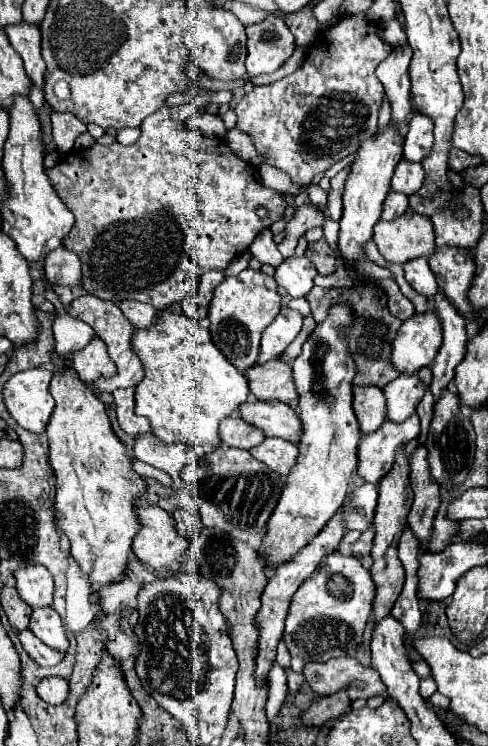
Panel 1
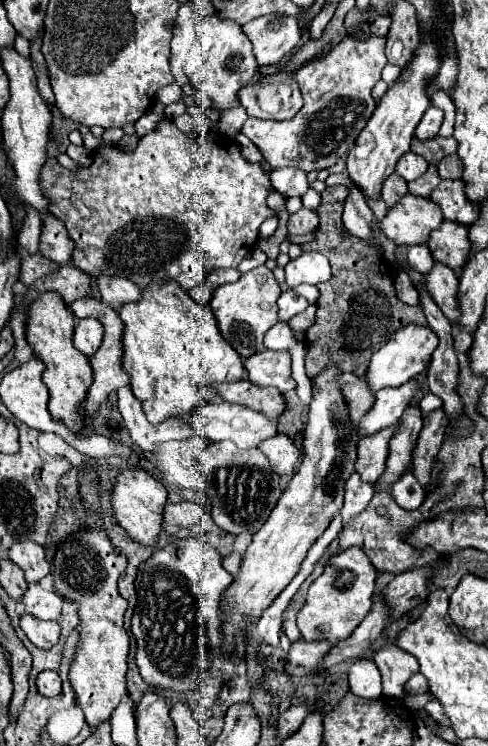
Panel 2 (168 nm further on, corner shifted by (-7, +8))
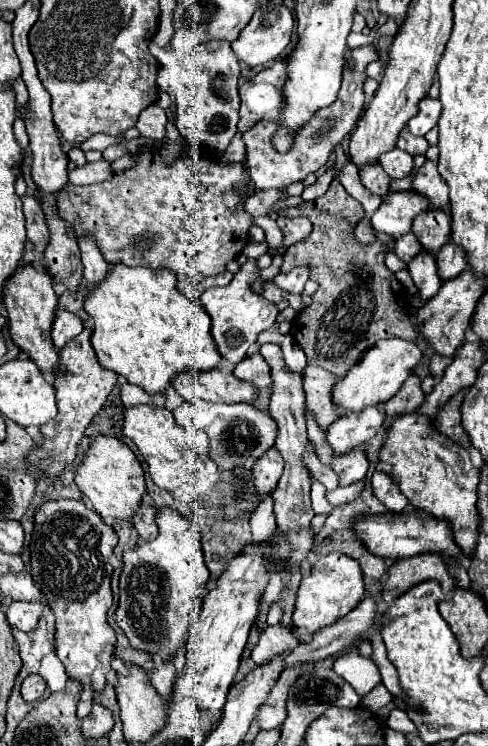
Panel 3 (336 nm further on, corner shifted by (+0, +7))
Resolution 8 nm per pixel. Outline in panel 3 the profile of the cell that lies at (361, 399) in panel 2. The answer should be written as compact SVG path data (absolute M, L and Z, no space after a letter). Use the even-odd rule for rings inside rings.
M308 365L304 371L306 407L316 415L320 427L324 429L328 429L342 415L342 409L334 403L334 397L332 397L334 381L338 381L338 377L330 375L330 371L322 367Z

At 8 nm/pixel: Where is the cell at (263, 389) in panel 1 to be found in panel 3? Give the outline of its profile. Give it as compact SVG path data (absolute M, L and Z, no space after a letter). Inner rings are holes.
M250 353L246 359L242 359L242 363L236 365L234 375L236 375L238 379L242 379L242 381L252 383L252 385L260 391L260 397L272 393L270 367L268 367L268 363L262 359L260 353Z

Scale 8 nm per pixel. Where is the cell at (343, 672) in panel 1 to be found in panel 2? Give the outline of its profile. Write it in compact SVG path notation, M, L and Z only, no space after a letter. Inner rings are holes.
M303 638L291 644L291 650L285 654L285 670L291 676L309 676L315 672L315 666L327 656L331 650L331 644L321 642L305 642Z

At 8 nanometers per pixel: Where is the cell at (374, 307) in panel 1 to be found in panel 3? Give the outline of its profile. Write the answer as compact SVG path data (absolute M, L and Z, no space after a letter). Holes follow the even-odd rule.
M338 179L332 181L322 197L286 209L286 213L308 215L314 225L306 239L286 249L286 253L306 253L310 279L318 283L310 307L296 315L290 329L290 335L298 341L302 351L306 349L308 365L318 365L336 377L344 377L378 339L418 339L418 331L408 313L404 287L384 265L386 247L382 243L362 245L356 241L352 231L358 219L362 219L364 209L346 193Z

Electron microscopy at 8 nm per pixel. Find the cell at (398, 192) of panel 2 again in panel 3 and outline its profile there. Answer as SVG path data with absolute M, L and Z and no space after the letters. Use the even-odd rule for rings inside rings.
M382 165L364 167L364 169L360 171L360 179L362 179L362 185L364 185L368 191L372 191L372 193L376 193L376 195L380 195L380 197L384 197L384 195L390 191L390 177L388 177L386 171L382 169Z

